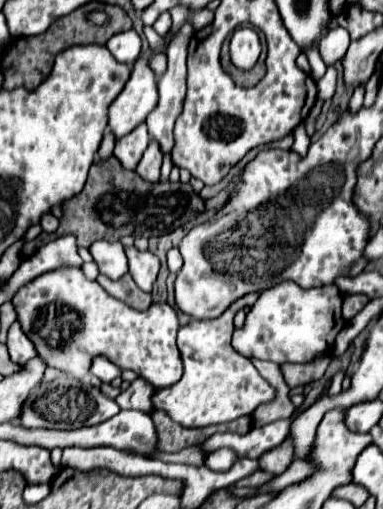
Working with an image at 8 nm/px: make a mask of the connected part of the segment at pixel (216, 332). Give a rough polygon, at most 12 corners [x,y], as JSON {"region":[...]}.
{"region":[[234,316],[178,330],[184,374],[152,402],[186,428],[232,422],[274,388],[232,348]]}

